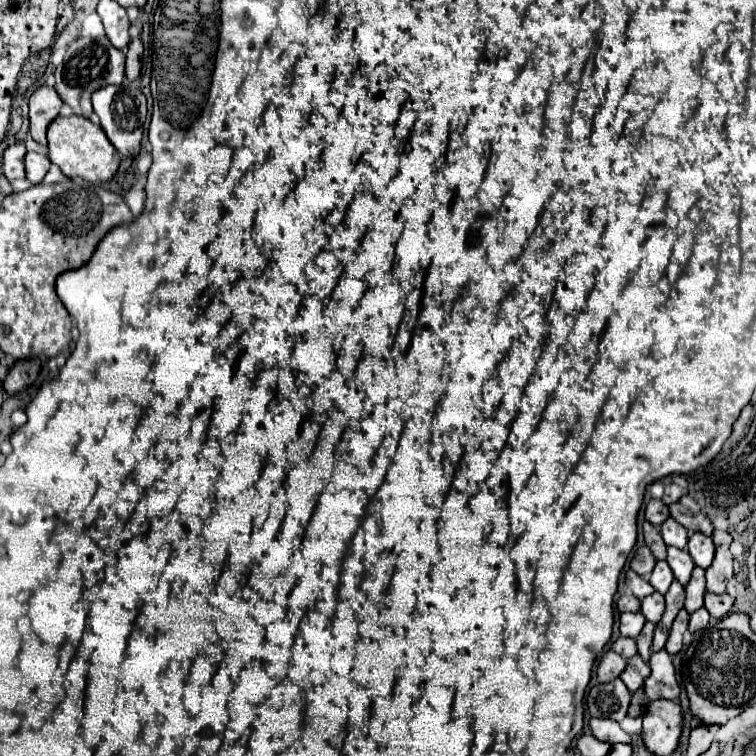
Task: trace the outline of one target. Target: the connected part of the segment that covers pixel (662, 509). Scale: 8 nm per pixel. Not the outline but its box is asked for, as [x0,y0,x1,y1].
[645,499,669,525]

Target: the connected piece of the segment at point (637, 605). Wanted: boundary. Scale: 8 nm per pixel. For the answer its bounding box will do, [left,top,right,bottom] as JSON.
[617,593,641,613]

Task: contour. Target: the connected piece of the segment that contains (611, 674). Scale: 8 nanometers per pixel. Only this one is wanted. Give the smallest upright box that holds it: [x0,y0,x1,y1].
[597,651,627,683]

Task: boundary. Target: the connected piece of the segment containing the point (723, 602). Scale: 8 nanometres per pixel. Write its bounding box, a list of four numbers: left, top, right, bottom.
[705,593,733,621]

